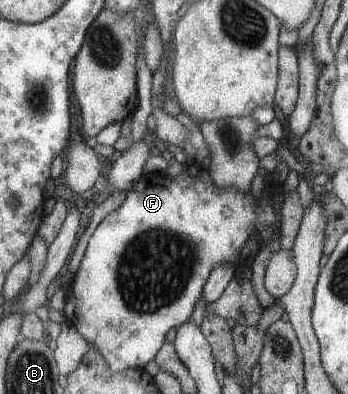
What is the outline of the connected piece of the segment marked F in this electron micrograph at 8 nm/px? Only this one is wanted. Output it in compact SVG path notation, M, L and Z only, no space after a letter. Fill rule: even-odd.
M184 165L182 173L174 179L167 179L160 172L143 172L134 187L126 192L120 207L98 223L90 235L77 273L67 285L63 308L66 323L74 326L86 342L98 349L114 373L143 368L154 358L168 330L189 319L210 271L223 262L241 263L239 251L253 229L261 238L259 247L268 245L273 232L278 234L279 211L272 209L271 201L267 202L262 193L253 200L250 191L244 194L233 188L216 188L208 173L200 167L196 167L196 175L192 171L194 165Z

